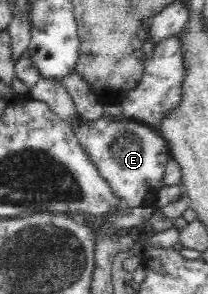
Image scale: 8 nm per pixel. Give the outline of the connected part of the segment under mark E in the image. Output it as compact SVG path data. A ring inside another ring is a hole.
M40 77L36 85L29 89L29 94L32 99L48 104L53 113L72 128L86 156L95 164L112 192L129 207L154 204L157 191L163 187L163 176L170 161L168 143L155 127L126 118L106 120L100 117L94 121L79 119L76 104L60 79Z

